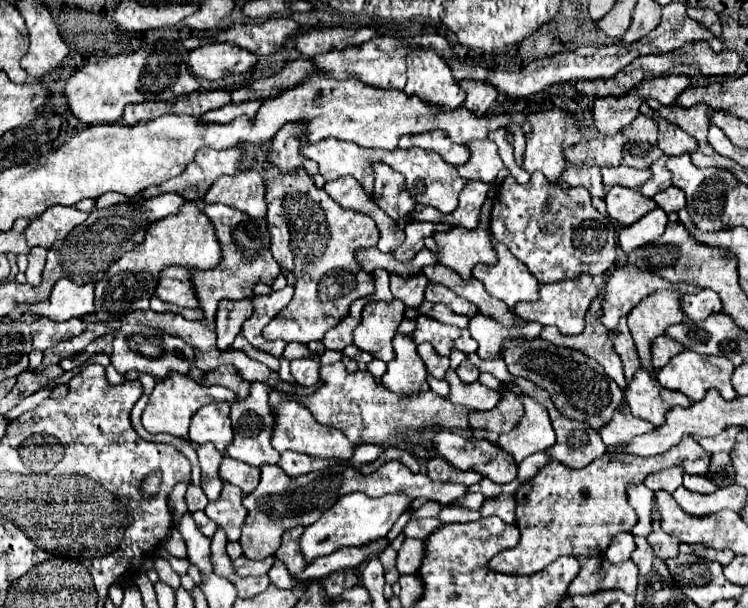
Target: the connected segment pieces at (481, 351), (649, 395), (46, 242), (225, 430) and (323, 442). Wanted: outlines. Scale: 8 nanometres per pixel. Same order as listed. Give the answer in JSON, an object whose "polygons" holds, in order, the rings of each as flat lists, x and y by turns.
{"polygons":[[[478,313,476,317,470,319,470,335,478,341,478,355,482,359,502,359,502,351,504,351,504,341,506,339,522,339,522,341,530,341,540,337,542,327,536,323,526,323,520,329,504,329,502,325,496,325,496,321,492,321,490,317,484,317,482,313]],[[640,367,634,373,634,379,630,381,624,397,626,397,630,411,636,417,640,417,652,425,662,425,664,413,668,409,672,409,674,405,688,407,692,403,680,391,672,391,672,389,662,387,660,381,656,379,656,375,652,375,644,367]],[[76,207,46,209,36,219,32,219,24,231,28,247,40,245,44,249,50,249,54,241,64,239,76,225,82,225,86,221,86,217,88,217,88,213,78,211]],[[210,403,200,407,192,415,188,437,196,445,214,443,216,449,224,453,226,445,232,441,230,403]],[[272,391,270,393,270,409,274,415,274,429,272,429,272,445,278,449,278,453,284,451,298,451,298,453,306,453,312,457,322,457,322,459,350,459,354,445,348,441,348,437,318,421,314,421,312,411,308,411,302,403,298,401,290,401,286,399,286,395,282,391]]]}

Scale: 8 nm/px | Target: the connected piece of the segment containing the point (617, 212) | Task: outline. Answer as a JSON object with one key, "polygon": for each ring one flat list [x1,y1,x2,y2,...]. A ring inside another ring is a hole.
{"polygon":[[610,187,604,203,608,215,618,219,622,225,632,225,644,213,656,209,654,199,648,199,638,189,628,189,628,187]]}

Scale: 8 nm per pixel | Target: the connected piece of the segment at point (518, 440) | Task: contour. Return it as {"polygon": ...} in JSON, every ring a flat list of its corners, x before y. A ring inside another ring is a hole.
{"polygon":[[524,397,524,407,526,415,520,423,510,433,498,437,498,447,508,451,516,463,532,453,550,449,556,441,546,409,540,403,530,401,530,397]]}

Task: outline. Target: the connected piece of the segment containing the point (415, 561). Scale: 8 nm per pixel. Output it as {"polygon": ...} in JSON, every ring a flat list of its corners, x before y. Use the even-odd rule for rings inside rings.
{"polygon":[[406,539,400,549,400,559,398,559,396,569,402,575,416,575,424,557,426,557,426,541,424,539]]}

